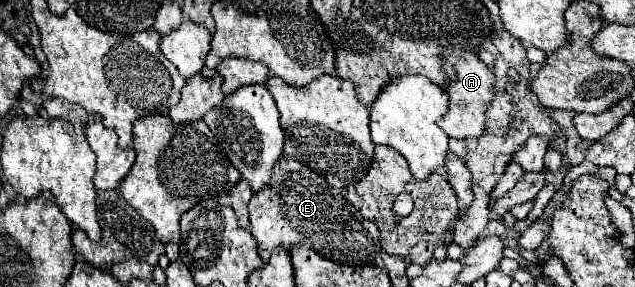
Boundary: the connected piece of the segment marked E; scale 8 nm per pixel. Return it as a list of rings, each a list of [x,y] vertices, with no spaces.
[[[284,155],[274,165],[270,183],[250,199],[248,209],[250,231],[258,243],[258,255],[264,263],[268,263],[268,257],[276,247],[292,251],[296,245],[306,245],[324,259],[350,267],[374,265],[374,259],[382,253],[378,227],[364,219],[360,211],[344,199],[340,189],[330,187],[306,165]]]

